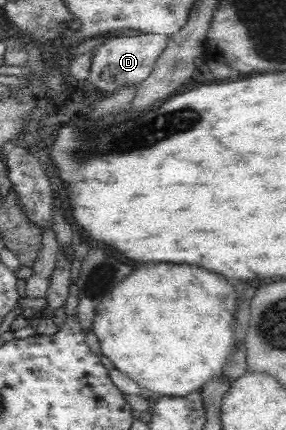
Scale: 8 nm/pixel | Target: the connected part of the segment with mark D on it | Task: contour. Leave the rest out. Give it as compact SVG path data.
M150 33L110 38L91 50L90 74L86 80L90 80L100 93L112 92L125 84L138 85L151 73L167 42L165 35Z

